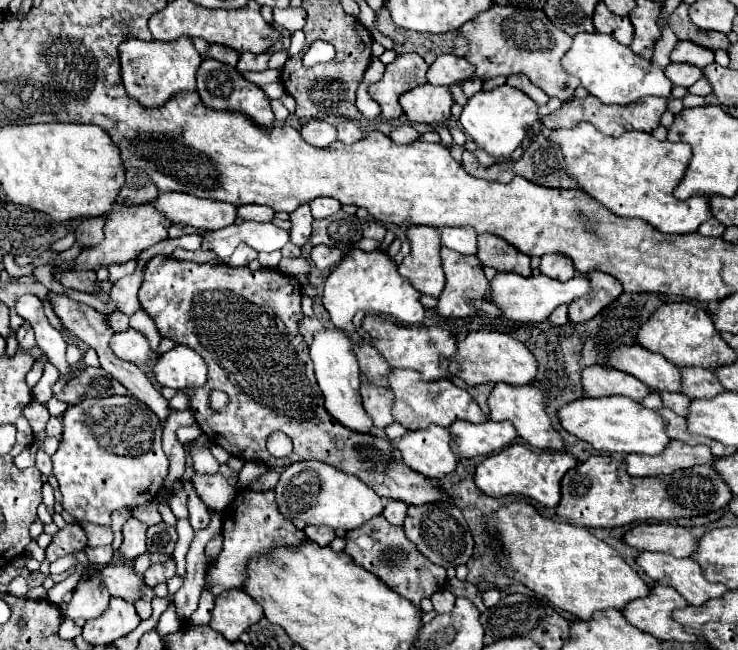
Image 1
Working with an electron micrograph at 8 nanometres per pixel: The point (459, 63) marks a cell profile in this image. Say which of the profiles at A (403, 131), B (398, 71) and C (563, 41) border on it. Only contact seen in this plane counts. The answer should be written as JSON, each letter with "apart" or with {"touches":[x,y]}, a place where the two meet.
{"A":"apart","B":{"touches":[426,73]},"C":{"touches":[469,64]}}

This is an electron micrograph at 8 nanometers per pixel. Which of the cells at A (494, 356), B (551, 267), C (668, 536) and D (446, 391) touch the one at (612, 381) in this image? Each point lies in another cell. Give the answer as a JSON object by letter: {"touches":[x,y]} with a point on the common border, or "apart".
{"A":"apart","B":"apart","C":"apart","D":"apart"}

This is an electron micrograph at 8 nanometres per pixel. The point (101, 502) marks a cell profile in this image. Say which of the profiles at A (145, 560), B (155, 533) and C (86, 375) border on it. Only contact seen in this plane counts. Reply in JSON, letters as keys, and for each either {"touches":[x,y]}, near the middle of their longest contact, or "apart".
{"A":"apart","B":"apart","C":{"touches":[99,397]}}

